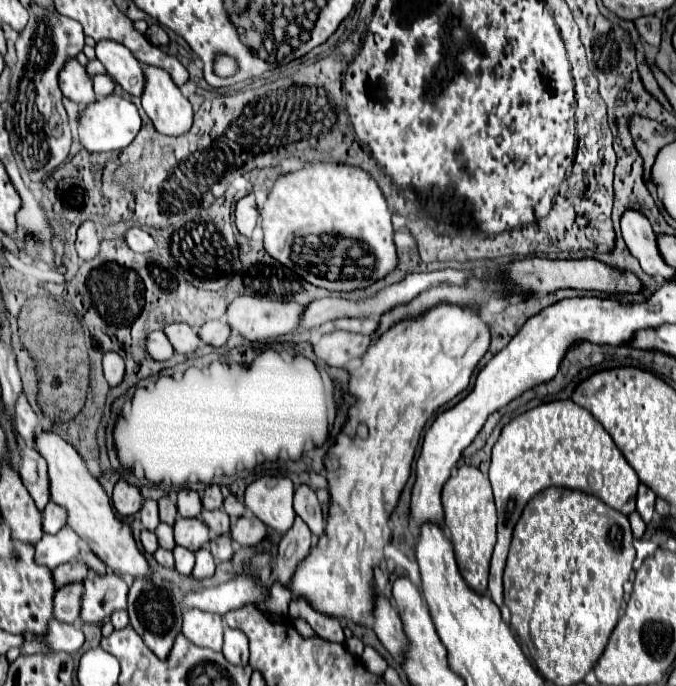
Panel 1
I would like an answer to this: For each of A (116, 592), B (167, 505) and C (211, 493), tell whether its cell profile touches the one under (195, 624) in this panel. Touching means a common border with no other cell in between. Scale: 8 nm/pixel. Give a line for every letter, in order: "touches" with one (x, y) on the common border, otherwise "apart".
A: apart
B: apart
C: apart

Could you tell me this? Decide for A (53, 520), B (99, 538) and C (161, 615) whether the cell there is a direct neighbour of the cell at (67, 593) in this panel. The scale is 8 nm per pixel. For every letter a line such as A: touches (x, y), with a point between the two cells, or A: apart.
A: apart
B: apart
C: apart

